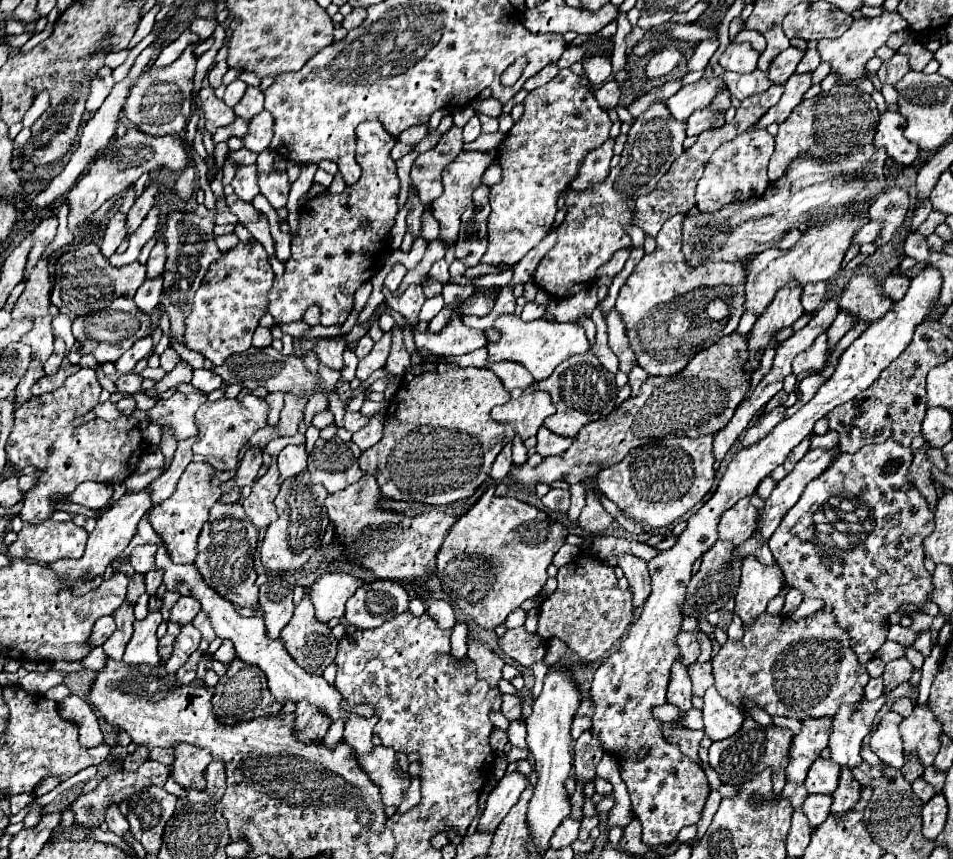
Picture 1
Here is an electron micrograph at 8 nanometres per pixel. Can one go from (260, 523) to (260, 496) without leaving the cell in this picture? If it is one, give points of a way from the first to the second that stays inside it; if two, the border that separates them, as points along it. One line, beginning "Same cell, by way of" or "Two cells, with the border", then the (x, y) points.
Same cell, by way of (264, 510)

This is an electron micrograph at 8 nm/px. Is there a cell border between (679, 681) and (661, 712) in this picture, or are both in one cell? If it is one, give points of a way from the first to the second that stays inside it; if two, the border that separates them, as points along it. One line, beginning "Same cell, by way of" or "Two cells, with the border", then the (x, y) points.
Two cells, with the border (666, 702), (671, 705), (679, 707), (679, 709), (682, 709), (684, 712)

